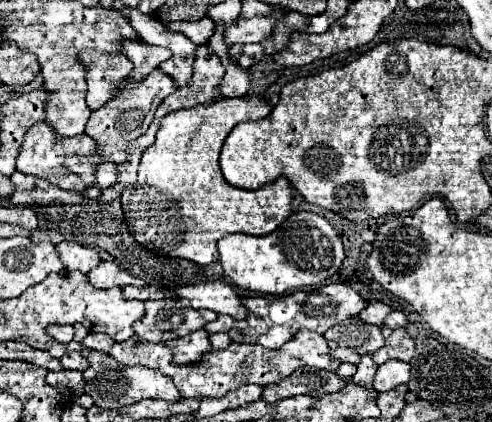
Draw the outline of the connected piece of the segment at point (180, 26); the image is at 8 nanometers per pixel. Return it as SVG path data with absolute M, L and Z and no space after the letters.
M209 17L197 19L197 21L173 21L173 23L165 23L167 29L179 31L185 37L189 37L197 47L205 45L209 41L209 37L215 33L215 23Z

